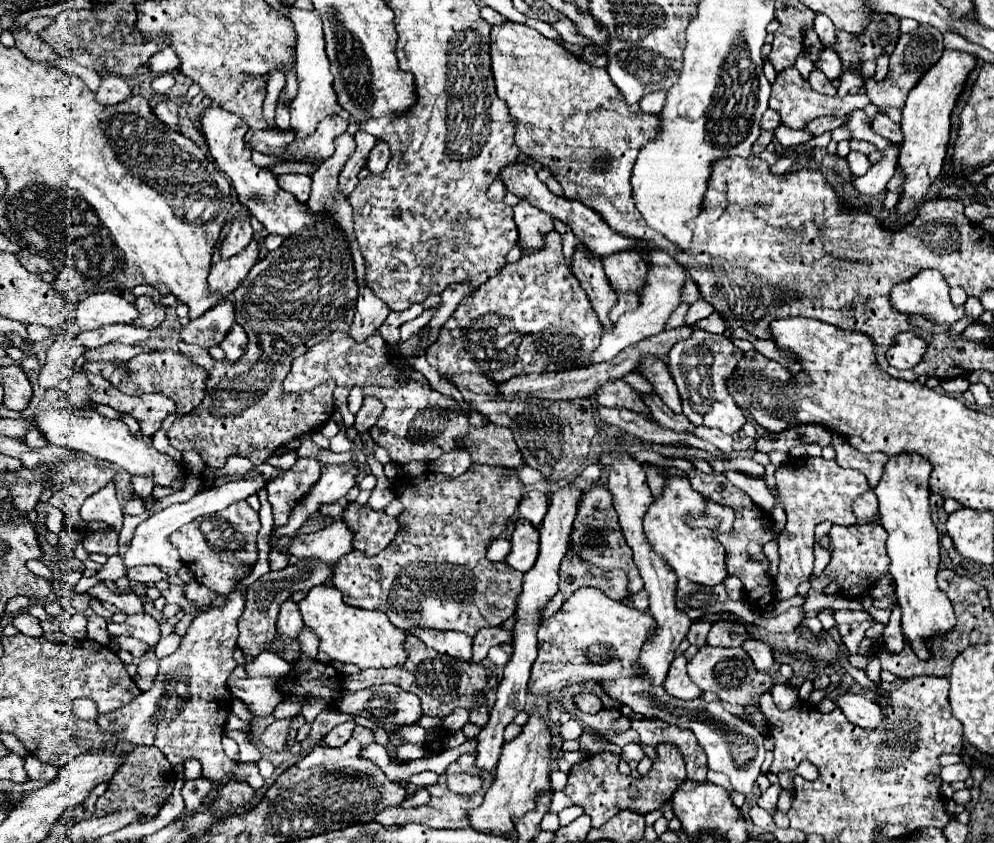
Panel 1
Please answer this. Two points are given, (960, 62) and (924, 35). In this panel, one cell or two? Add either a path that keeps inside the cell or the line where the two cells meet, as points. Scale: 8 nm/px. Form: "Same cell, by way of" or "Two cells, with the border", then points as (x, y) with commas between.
Two cells, with the border (919, 81), (920, 77), (923, 77), (924, 73), (927, 73), (928, 69), (931, 69), (932, 65), (935, 65), (936, 61), (940, 60), (945, 49)

